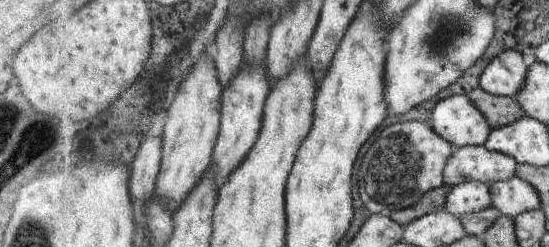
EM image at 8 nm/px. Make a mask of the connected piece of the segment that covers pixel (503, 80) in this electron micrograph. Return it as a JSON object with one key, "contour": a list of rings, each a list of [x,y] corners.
{"contour":[[[502,52],[483,73],[481,87],[494,95],[517,99],[530,73],[532,61],[522,52]]]}

